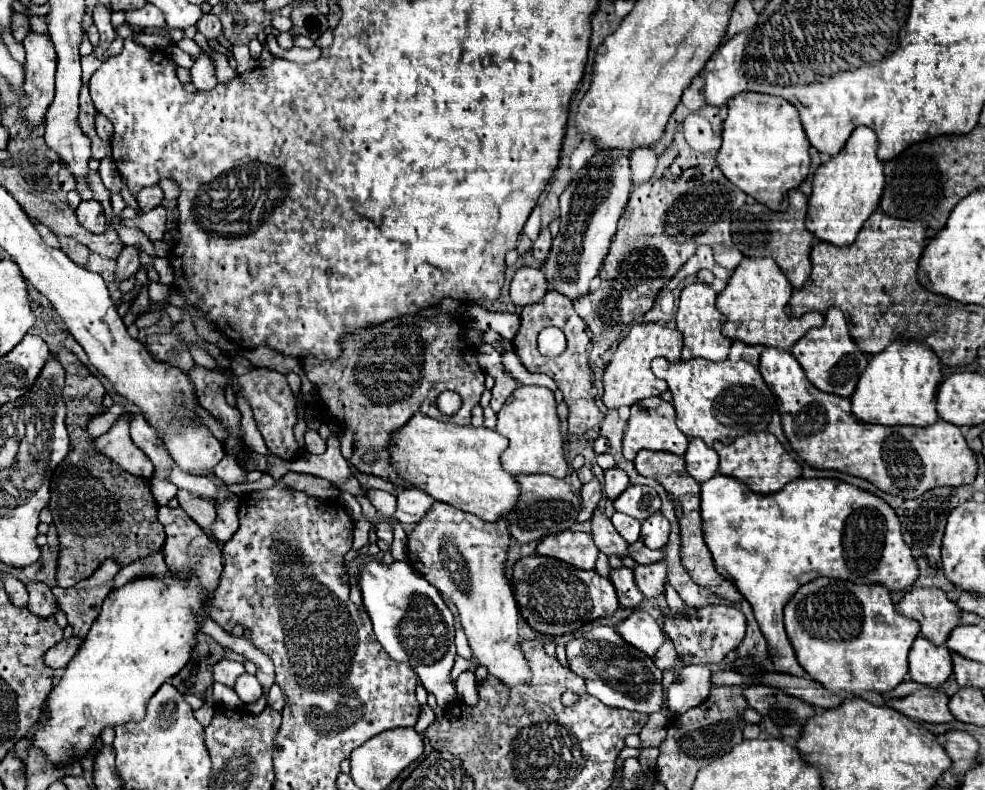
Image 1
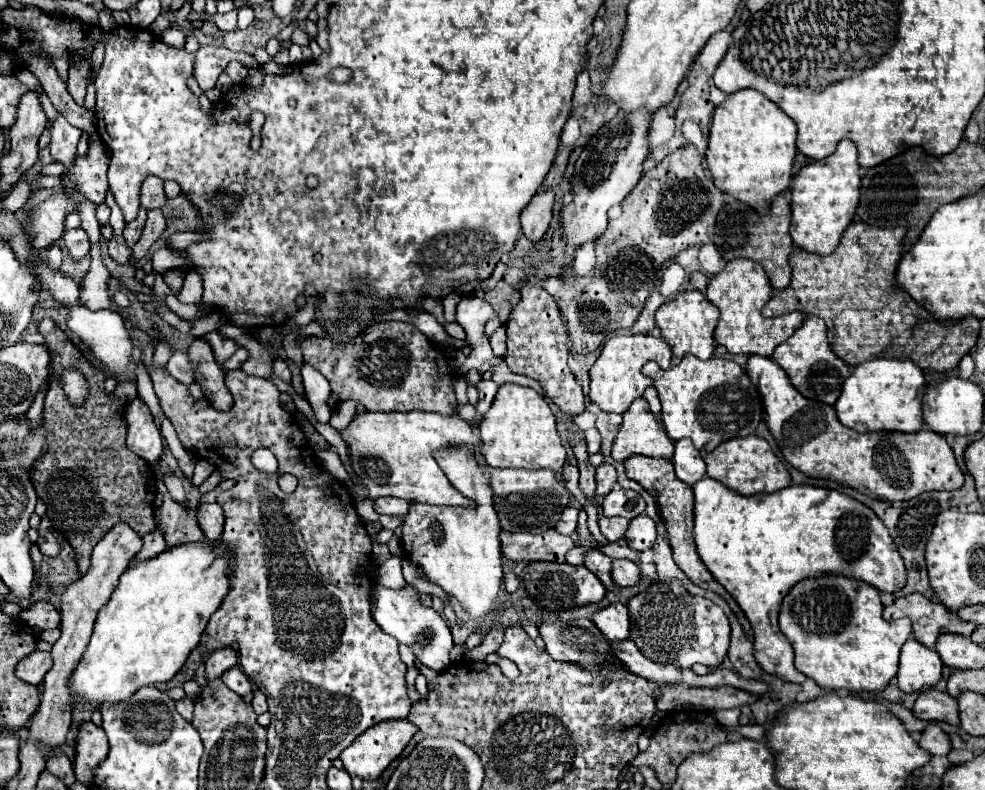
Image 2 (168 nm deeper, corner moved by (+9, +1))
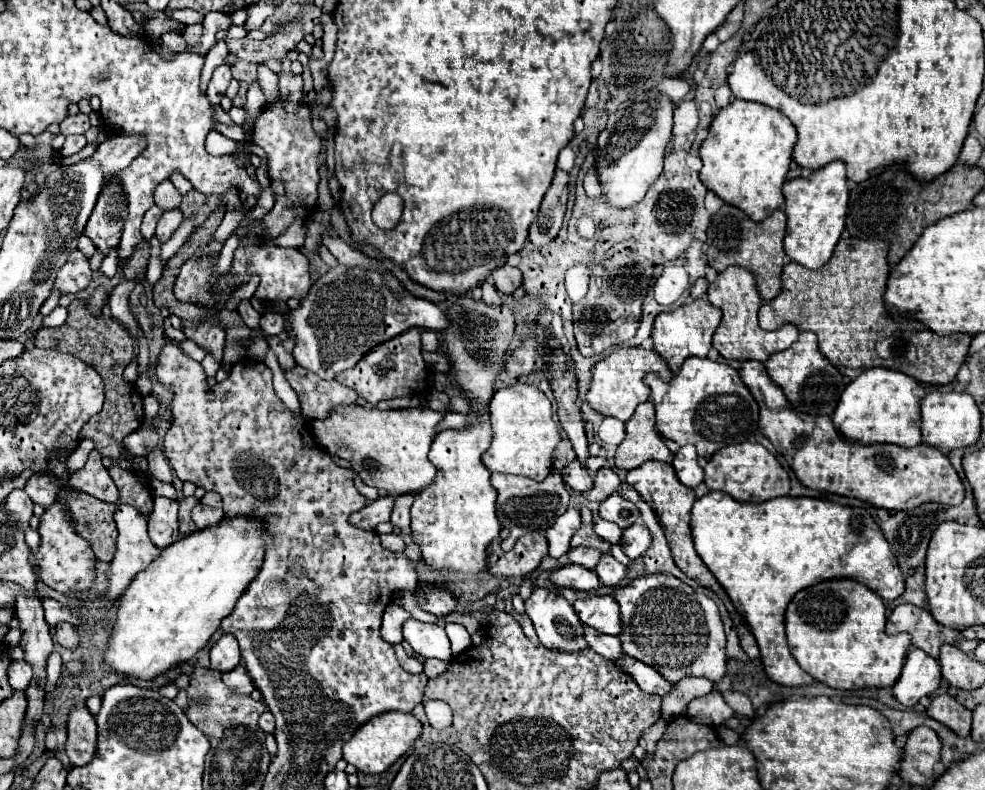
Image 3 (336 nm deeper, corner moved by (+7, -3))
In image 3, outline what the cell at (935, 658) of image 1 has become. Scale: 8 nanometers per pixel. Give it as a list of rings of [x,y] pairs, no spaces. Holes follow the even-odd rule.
[[[912,646],[908,650],[902,674],[892,688],[894,698],[906,708],[918,704],[922,696],[930,696],[940,686],[940,664],[926,652]]]

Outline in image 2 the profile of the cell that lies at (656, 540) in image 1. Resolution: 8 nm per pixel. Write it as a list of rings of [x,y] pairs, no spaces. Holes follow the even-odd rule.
[[[636,516],[636,520],[630,520],[630,528],[626,532],[628,546],[642,552],[654,546],[656,542],[656,524],[648,516]]]

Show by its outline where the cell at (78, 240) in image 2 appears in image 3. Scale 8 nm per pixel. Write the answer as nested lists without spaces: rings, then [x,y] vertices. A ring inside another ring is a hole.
[[[72,250],[68,256],[68,262],[62,266],[54,280],[54,290],[60,294],[76,294],[84,290],[92,280],[92,270],[88,266],[88,260],[82,256],[82,252]]]

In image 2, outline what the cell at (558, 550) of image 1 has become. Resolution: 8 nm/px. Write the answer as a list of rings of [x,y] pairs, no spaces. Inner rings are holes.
[[[554,528],[542,534],[510,534],[502,532],[502,554],[516,562],[566,562],[566,554],[576,546],[570,536],[556,532]]]

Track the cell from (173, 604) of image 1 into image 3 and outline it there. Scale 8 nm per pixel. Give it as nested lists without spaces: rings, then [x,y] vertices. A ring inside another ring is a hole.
[[[224,516],[218,528],[192,532],[164,548],[146,570],[136,574],[120,598],[118,620],[110,634],[104,664],[126,676],[152,680],[172,666],[190,660],[208,644],[220,622],[234,610],[234,604],[248,588],[248,582],[258,574],[264,550],[266,542],[262,540],[262,520],[254,520],[254,516]]]

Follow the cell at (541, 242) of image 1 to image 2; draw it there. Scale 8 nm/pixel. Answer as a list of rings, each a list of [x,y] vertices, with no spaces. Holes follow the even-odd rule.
[[[540,190],[522,210],[522,232],[528,240],[540,242],[544,238],[548,224],[552,220],[552,204],[554,204],[554,192]]]

